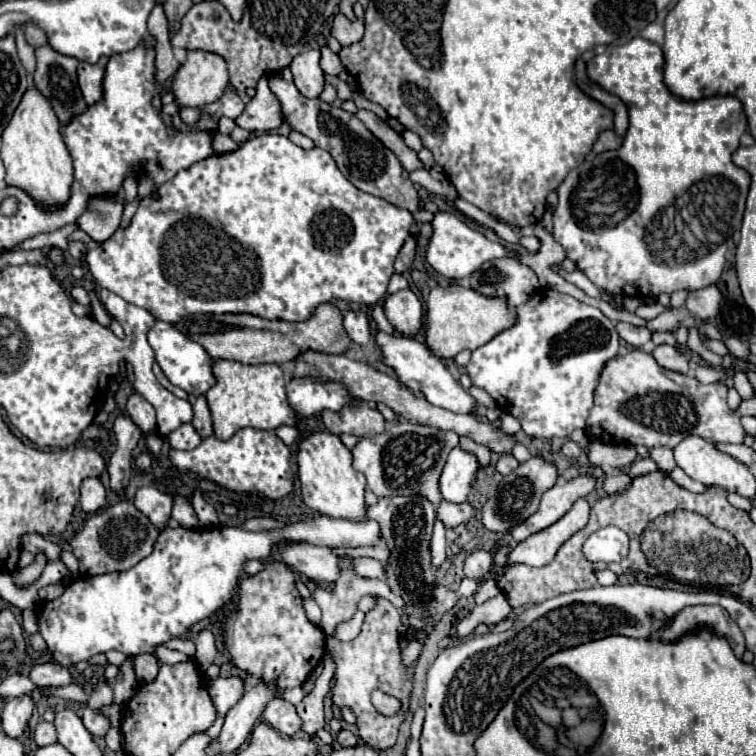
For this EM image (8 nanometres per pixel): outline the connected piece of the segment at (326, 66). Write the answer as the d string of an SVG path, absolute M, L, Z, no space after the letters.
M328 47L322 49L322 63L320 65L328 75L340 75L344 71L344 65L340 63L340 57L336 53L332 53Z

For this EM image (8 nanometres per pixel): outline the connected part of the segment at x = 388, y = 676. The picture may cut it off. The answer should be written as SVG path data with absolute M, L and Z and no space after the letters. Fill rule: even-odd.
M378 597L376 607L370 613L366 613L366 619L362 623L362 631L354 641L342 643L342 641L336 641L332 637L326 641L328 643L326 649L336 663L332 701L336 707L350 707L354 711L360 737L372 749L382 751L382 749L392 747L396 743L398 729L408 713L410 693L414 687L414 665L406 667L402 663L402 639L410 637L408 631L416 631L416 639L422 639L422 643L428 639L428 631L412 629L406 623L402 623L402 611L396 609L390 601ZM372 689L380 689L388 695L398 697L402 701L400 713L396 713L394 717L380 715L370 701Z

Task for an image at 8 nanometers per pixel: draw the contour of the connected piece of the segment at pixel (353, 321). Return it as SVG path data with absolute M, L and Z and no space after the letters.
M350 309L344 313L344 329L348 337L358 345L366 345L372 339L370 317L362 309Z

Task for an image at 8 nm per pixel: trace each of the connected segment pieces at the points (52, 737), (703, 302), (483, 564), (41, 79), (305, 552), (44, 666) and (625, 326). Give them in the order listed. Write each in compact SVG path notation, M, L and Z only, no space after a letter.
M40 721L36 731L34 731L34 741L38 747L46 747L46 745L52 745L56 743L56 729L52 723L46 723L46 721Z
M710 285L710 287L704 287L704 289L698 289L698 291L688 293L686 307L688 307L688 311L696 319L710 321L720 311L720 299L722 299L722 295L720 295L718 287L716 285Z
M474 551L464 561L464 575L470 579L484 579L492 567L492 553L488 551Z
M50 45L36 49L36 71L32 85L52 103L52 109L62 127L74 119L74 115L82 115L86 111L86 101L82 99L76 67L78 59L56 53Z
M288 543L280 547L280 555L286 565L318 581L320 585L334 585L338 581L338 575L342 575L340 559L344 555L336 555L328 547L314 547L308 543Z
M54 661L34 665L30 671L30 679L40 687L64 687L64 685L74 683L70 669Z
M620 321L616 329L618 329L618 335L632 347L642 347L644 343L648 343L652 339L652 333L646 327L636 327L636 325Z

